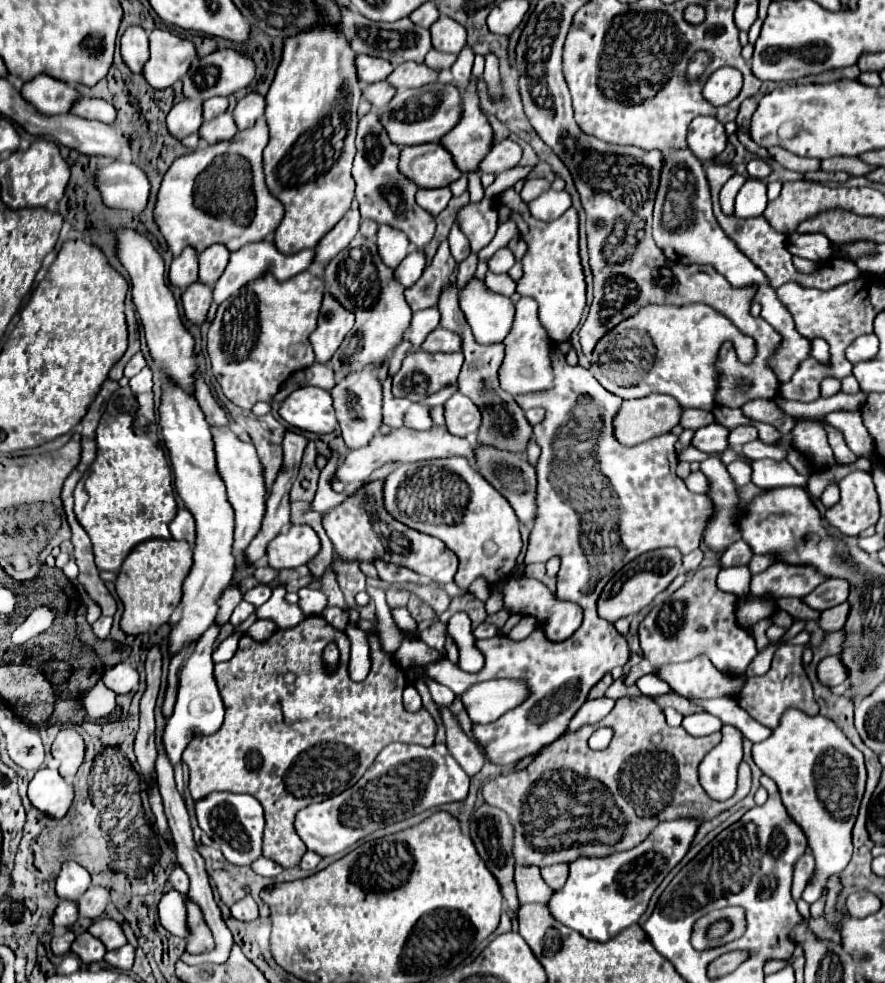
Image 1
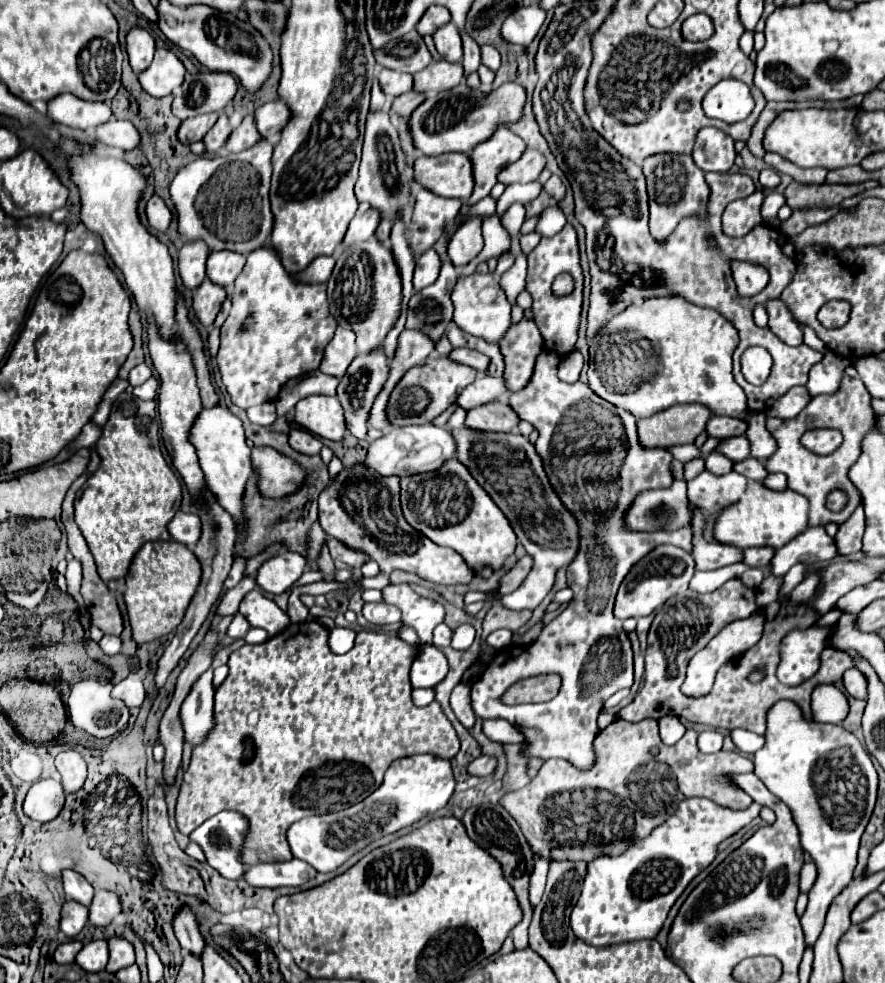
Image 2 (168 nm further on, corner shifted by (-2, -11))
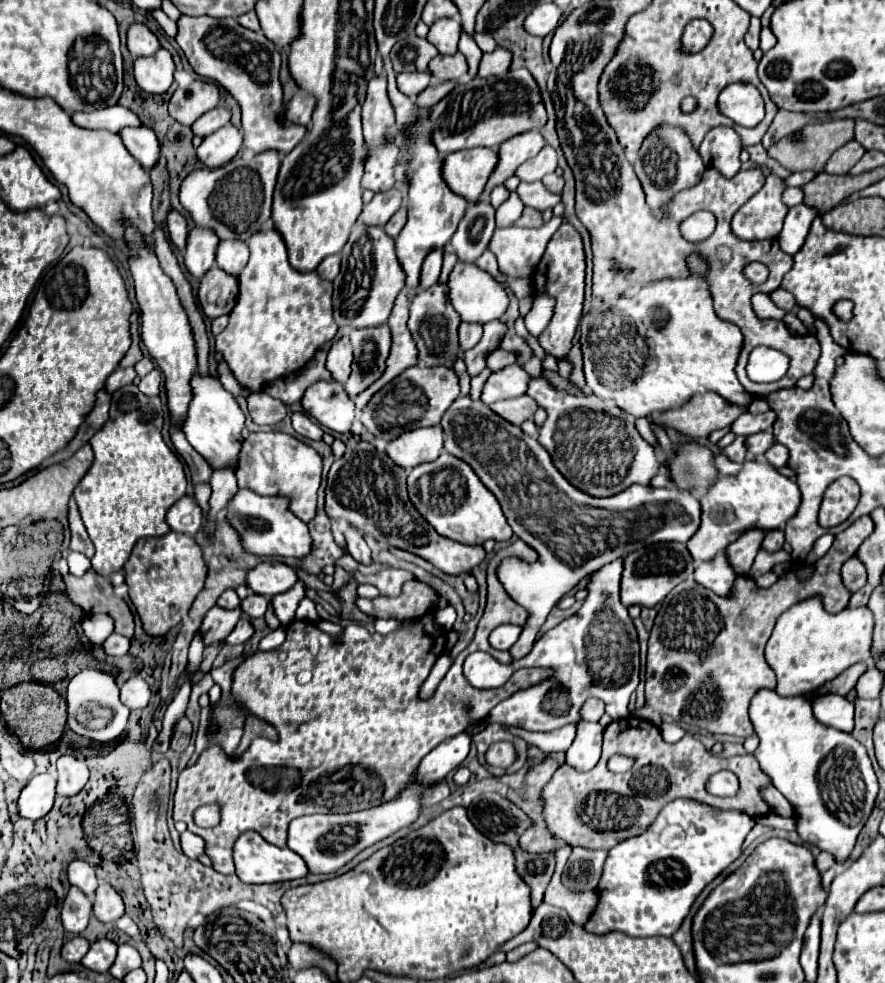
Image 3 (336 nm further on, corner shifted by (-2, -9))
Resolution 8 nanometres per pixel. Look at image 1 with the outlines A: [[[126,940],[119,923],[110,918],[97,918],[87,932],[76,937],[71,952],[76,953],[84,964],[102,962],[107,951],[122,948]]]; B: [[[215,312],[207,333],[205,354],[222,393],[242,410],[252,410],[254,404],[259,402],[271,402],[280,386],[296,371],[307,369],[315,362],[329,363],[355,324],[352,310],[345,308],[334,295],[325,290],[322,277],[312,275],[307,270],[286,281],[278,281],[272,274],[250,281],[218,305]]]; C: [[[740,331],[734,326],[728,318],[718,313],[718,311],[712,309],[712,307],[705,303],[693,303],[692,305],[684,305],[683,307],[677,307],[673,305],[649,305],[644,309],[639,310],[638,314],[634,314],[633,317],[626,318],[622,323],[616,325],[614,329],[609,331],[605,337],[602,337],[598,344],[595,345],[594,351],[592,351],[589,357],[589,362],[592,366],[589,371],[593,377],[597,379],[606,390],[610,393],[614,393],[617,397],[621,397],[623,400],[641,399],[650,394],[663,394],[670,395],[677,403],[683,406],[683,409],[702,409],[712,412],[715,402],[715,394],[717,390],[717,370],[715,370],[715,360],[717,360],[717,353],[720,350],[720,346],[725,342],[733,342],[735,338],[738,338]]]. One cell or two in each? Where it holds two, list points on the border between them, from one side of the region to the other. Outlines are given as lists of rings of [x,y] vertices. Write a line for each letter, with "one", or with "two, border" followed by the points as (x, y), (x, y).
A: two, border (86, 932), (95, 936), (107, 950)
B: two, border (325, 290), (315, 329), (308, 338), (315, 361)
C: one

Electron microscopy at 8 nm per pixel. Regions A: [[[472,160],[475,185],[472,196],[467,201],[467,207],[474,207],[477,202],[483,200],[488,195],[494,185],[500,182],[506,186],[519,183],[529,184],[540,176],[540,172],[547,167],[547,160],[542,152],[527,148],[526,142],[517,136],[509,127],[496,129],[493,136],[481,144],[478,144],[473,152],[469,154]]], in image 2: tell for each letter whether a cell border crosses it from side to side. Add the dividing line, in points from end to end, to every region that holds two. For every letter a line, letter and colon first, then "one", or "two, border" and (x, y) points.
A: two, border (527, 148), (517, 160), (508, 163), (497, 174), (498, 181)

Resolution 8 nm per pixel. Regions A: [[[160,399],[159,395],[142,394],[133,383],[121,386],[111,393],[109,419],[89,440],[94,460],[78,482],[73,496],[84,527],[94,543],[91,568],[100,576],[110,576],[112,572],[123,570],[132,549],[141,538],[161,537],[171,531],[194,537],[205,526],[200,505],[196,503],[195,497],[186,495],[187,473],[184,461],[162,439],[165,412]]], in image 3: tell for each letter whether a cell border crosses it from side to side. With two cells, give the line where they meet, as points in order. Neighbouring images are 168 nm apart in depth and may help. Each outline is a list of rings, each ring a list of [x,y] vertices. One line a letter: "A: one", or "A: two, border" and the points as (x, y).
A: two, border (185, 495), (180, 497), (165, 513), (165, 522), (171, 530)

